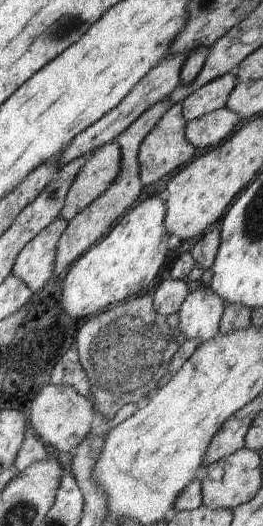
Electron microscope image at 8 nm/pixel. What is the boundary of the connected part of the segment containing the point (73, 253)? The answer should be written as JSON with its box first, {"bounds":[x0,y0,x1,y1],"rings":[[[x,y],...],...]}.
{"bounds":[54,99,171,276],"rings":[[[168,99],[156,103],[147,111],[143,112],[119,137],[115,142],[118,143],[121,150],[120,170],[114,182],[101,194],[93,203],[85,206],[73,219],[68,221],[66,230],[63,231],[56,247],[56,256],[54,261],[54,276],[61,275],[67,271],[71,263],[75,263],[79,256],[82,256],[94,243],[97,243],[114,226],[118,219],[133,207],[137,197],[141,195],[144,185],[139,177],[139,163],[137,163],[137,154],[145,136],[157,125],[162,115],[171,107]]]}

